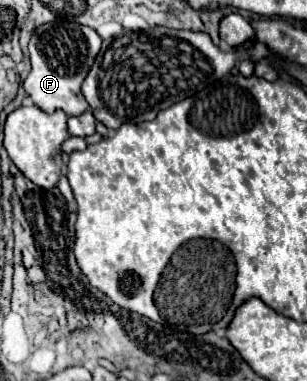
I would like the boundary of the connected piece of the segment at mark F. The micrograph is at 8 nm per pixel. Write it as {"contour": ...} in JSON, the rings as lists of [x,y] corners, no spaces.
{"contour":[[[57,20],[39,26],[29,42],[31,72],[23,82],[25,92],[43,112],[51,114],[55,110],[63,110],[67,116],[83,114],[89,108],[89,104],[81,94],[81,82],[85,80],[99,48],[101,38],[89,26],[81,26],[69,20]]]}

